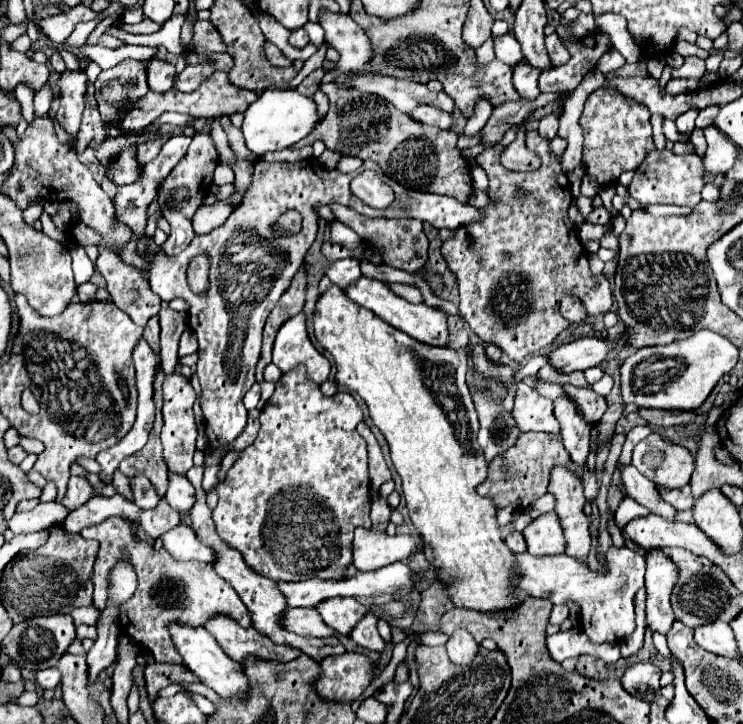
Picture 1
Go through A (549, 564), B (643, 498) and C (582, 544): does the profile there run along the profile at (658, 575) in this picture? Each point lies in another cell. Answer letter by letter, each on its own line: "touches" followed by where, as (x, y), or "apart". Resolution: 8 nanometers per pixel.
A: touches (645, 571)
B: apart
C: apart

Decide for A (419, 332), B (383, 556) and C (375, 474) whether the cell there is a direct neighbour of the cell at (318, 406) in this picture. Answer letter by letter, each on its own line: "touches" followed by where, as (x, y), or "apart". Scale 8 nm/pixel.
A: apart
B: touches (352, 541)
C: touches (366, 452)

